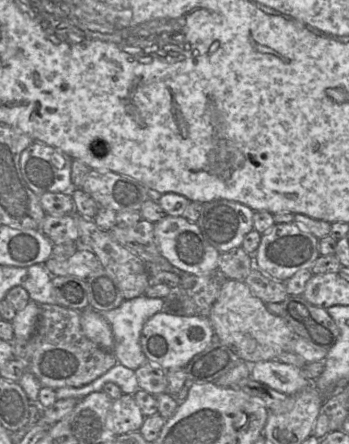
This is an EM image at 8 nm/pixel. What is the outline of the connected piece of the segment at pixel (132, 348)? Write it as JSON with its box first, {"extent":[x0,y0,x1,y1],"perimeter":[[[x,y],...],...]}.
{"extent":[99,294,164,371],"perimeter":[[[143,294],[124,300],[116,309],[99,312],[111,326],[114,337],[112,352],[119,364],[135,371],[147,361],[140,344],[141,331],[149,318],[164,309],[164,299]]]}

